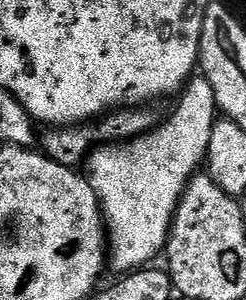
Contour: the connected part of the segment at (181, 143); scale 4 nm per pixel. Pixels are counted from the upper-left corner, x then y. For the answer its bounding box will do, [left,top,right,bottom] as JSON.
[83,76,218,272]

